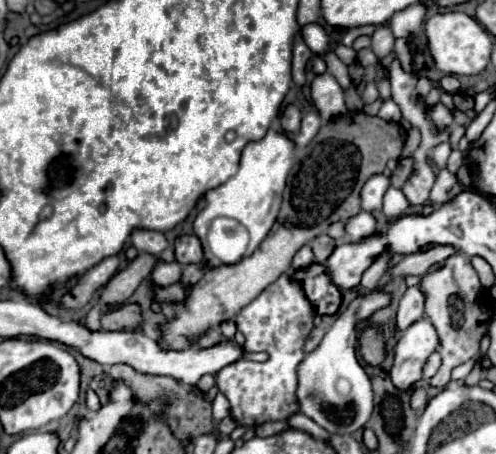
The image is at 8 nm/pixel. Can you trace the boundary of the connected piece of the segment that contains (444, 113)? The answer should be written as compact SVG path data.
M441 103L435 105L429 113L427 113L427 119L437 127L437 131L441 131L443 127L451 127L453 125L453 115L447 107L443 107Z

